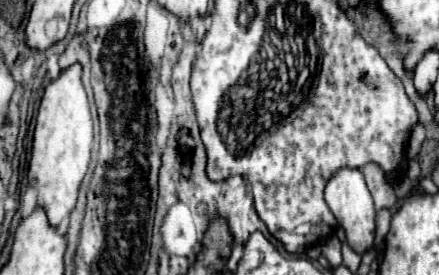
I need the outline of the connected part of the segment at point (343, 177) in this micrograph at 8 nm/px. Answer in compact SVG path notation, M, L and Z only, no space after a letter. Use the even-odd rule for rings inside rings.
M340 168L326 184L326 190L324 190L324 198L326 198L326 204L330 206L332 214L338 218L340 226L344 228L346 232L346 242L358 252L358 254L364 254L372 242L374 242L374 218L376 218L376 208L374 208L374 202L372 202L372 196L370 196L370 190L364 182L364 174L362 170L358 168Z

